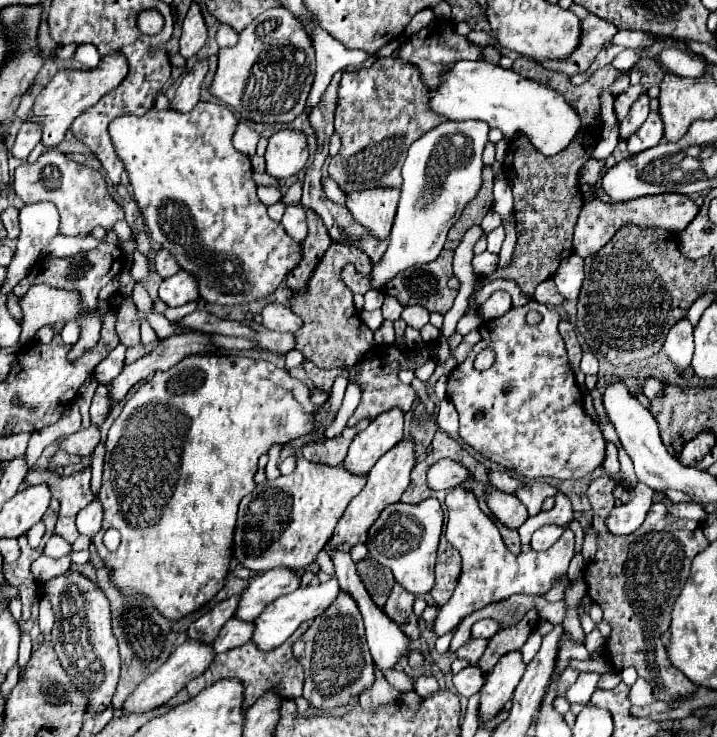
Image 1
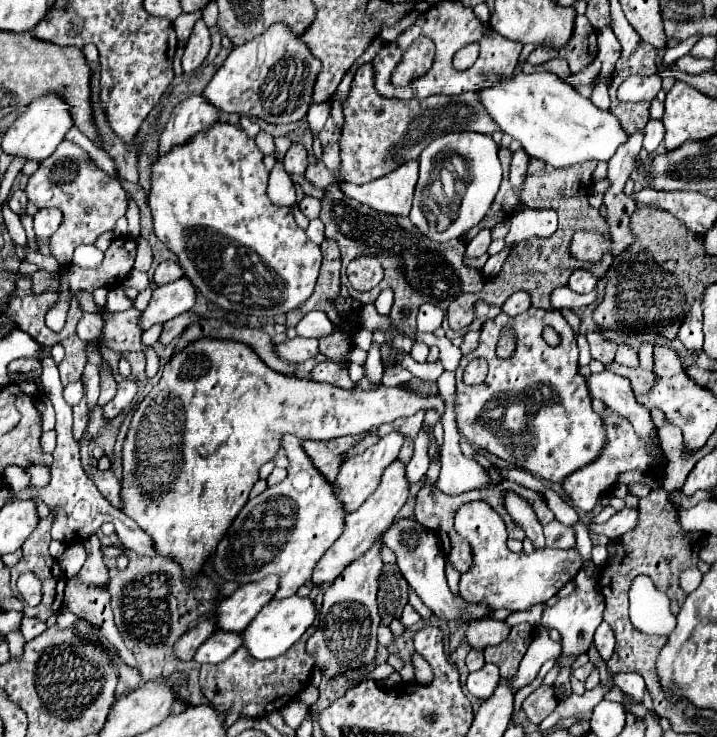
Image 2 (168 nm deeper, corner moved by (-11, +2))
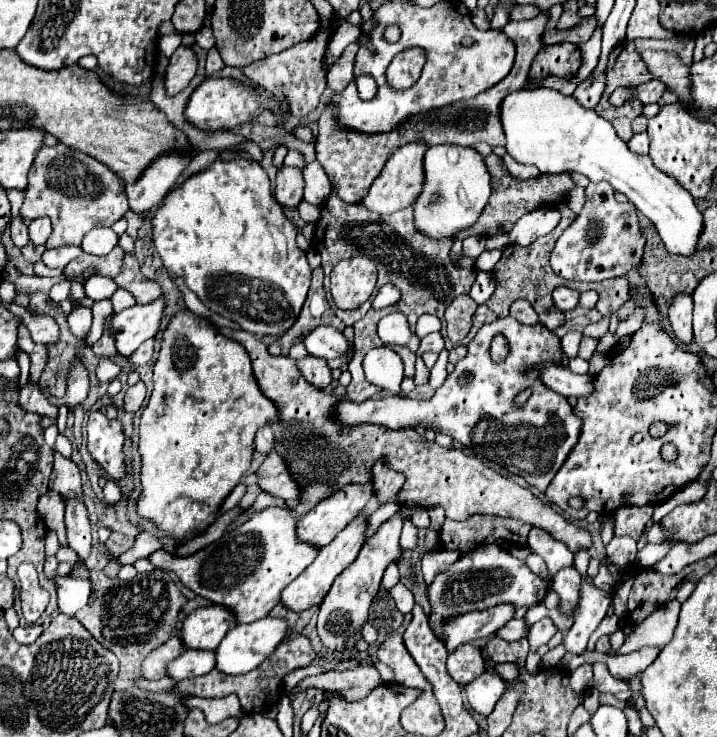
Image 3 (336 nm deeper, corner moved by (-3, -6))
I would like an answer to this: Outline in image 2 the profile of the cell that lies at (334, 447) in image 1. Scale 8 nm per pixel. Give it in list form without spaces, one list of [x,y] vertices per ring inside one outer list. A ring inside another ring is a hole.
[[[365,434],[359,436],[343,436],[343,438],[333,438],[333,440],[323,440],[323,442],[315,442],[315,440],[303,440],[303,450],[309,456],[311,462],[315,462],[317,470],[321,472],[321,476],[327,482],[335,482],[339,466],[341,466],[341,454],[345,450],[349,450],[351,446],[355,446],[355,442],[359,442],[359,438],[363,438]]]

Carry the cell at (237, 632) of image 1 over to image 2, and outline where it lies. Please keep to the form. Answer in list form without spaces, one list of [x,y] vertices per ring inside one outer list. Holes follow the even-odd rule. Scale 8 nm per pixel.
[[[217,630],[211,638],[207,638],[199,646],[193,660],[197,660],[199,664],[205,664],[205,662],[207,664],[219,664],[225,658],[229,658],[239,646],[241,646],[239,634],[223,634],[221,630]]]

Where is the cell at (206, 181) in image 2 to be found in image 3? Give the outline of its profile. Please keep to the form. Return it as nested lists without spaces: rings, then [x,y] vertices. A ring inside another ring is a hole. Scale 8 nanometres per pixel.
[[[217,158],[211,162],[209,168],[205,168],[203,172],[197,172],[195,176],[187,178],[183,184],[179,186],[173,186],[167,196],[151,210],[151,224],[153,224],[153,244],[155,244],[155,250],[157,254],[161,256],[163,260],[163,266],[185,280],[185,286],[195,292],[199,296],[199,300],[213,312],[225,316],[225,318],[231,318],[233,322],[237,322],[243,330],[247,332],[253,332],[253,334],[271,334],[271,336],[281,336],[287,328],[293,326],[295,318],[299,316],[299,310],[307,298],[307,290],[309,290],[309,284],[311,284],[311,266],[307,262],[307,256],[305,252],[297,246],[295,242],[295,236],[297,236],[297,230],[295,226],[291,224],[291,220],[285,216],[283,208],[279,206],[279,202],[275,202],[273,198],[273,192],[271,192],[271,182],[267,178],[267,172],[261,168],[259,162],[255,160],[247,160],[247,158],[233,158],[233,160],[223,160],[223,158]]]

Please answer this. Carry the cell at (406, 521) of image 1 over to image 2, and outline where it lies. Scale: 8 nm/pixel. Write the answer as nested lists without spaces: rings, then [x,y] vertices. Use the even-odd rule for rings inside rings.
[[[397,520],[385,532],[385,546],[389,546],[397,554],[397,566],[409,586],[417,592],[417,596],[433,610],[433,614],[447,622],[471,622],[471,620],[485,620],[491,614],[491,608],[485,602],[471,604],[461,596],[453,594],[447,586],[445,578],[445,554],[441,550],[441,540],[437,534],[415,520]]]

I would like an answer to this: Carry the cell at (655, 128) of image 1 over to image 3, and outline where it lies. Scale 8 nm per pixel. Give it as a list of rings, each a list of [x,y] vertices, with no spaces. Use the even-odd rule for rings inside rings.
[[[639,132],[631,138],[629,142],[629,150],[635,152],[635,154],[647,154],[647,146],[649,146],[649,138],[647,138],[647,132]]]

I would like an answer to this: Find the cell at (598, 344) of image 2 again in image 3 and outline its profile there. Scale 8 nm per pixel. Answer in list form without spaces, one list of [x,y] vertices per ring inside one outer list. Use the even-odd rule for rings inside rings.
[[[583,336],[583,340],[581,340],[581,348],[579,348],[579,358],[583,358],[583,360],[591,360],[591,356],[597,352],[597,348],[599,348],[599,338]]]

